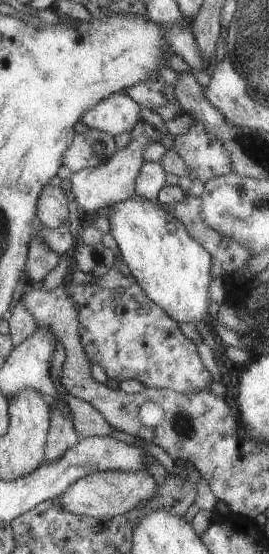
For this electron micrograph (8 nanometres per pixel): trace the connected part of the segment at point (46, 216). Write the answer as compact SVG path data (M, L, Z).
M45 185L41 189L41 195L37 197L36 213L39 223L49 229L59 227L63 221L67 223L69 213L67 206L67 198L61 188Z

